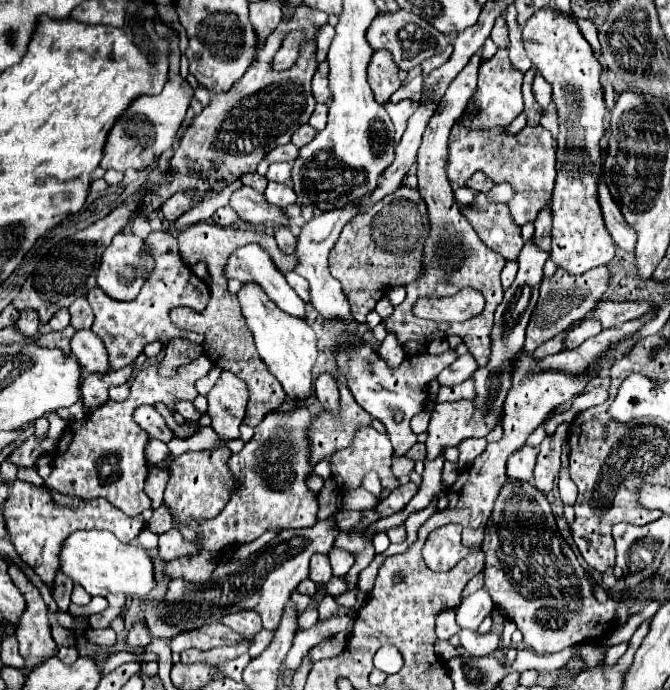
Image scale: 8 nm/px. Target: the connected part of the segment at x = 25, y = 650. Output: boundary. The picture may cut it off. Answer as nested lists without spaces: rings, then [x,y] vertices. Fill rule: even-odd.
[[[8,565],[10,577],[14,585],[26,599],[26,615],[22,615],[22,623],[18,623],[16,639],[20,643],[20,655],[24,657],[24,673],[40,667],[44,661],[54,657],[56,643],[50,635],[48,607],[38,593],[38,589],[24,577],[24,573],[16,565]]]

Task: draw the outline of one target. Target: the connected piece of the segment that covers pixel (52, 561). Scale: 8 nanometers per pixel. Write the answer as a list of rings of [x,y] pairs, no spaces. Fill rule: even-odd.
[[[16,481],[10,487],[10,495],[4,503],[2,515],[4,515],[8,537],[16,553],[26,565],[34,569],[34,573],[44,581],[44,585],[50,591],[54,589],[54,577],[60,571],[58,559],[60,559],[62,543],[66,541],[66,535],[80,531],[80,529],[104,529],[104,531],[112,531],[122,543],[130,543],[144,529],[142,515],[128,517],[106,499],[86,501],[86,499],[62,495],[54,489],[48,489],[46,485],[34,487],[24,481]]]

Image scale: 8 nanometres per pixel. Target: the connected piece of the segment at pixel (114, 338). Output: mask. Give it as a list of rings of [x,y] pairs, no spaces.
[[[152,231],[148,235],[148,255],[154,257],[154,271],[146,279],[140,295],[130,301],[130,303],[114,303],[114,299],[102,295],[102,291],[90,289],[90,295],[86,295],[88,303],[92,305],[92,311],[96,315],[96,321],[92,325],[92,331],[104,341],[108,355],[110,355],[110,365],[112,371],[136,361],[136,357],[142,353],[142,349],[152,343],[152,341],[162,341],[168,343],[172,337],[186,337],[194,343],[202,343],[204,335],[200,333],[190,333],[176,329],[176,325],[170,321],[170,311],[174,307],[192,307],[194,311],[204,311],[210,291],[208,285],[198,279],[190,267],[186,267],[180,261],[178,255],[178,243],[168,231]]]

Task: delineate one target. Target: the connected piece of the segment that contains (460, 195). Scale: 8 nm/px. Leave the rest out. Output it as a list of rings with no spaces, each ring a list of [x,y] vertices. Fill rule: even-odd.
[[[468,187],[456,189],[456,199],[458,199],[462,205],[466,205],[466,207],[474,207],[474,205],[476,205],[476,195],[474,195],[474,191],[468,189]]]

